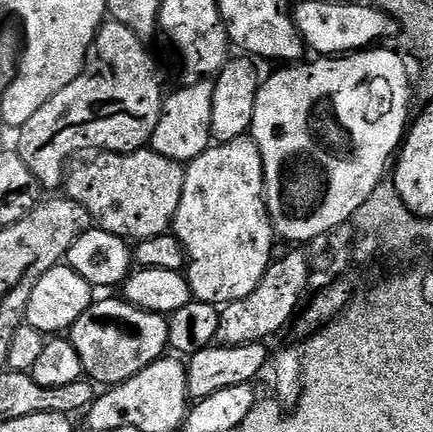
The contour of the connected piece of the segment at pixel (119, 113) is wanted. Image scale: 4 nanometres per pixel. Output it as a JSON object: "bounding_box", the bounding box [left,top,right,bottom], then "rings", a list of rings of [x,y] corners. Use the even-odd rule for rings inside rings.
{"bounding_box":[17,22,164,192],"rings":[[[107,22],[98,31],[92,48],[93,54],[98,54],[92,67],[98,72],[95,75],[84,73],[72,81],[72,85],[60,89],[60,93],[56,93],[56,97],[44,104],[40,113],[35,113],[32,121],[17,132],[17,154],[47,192],[57,192],[54,190],[63,186],[68,164],[78,157],[73,155],[81,151],[129,153],[141,151],[149,144],[160,121],[164,98],[158,67],[150,50],[128,25]]]}

